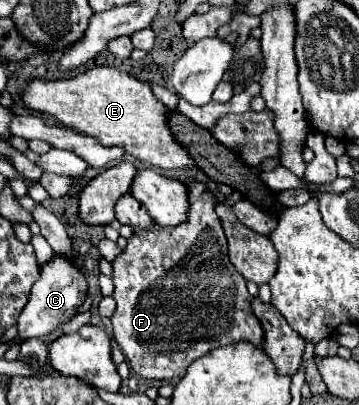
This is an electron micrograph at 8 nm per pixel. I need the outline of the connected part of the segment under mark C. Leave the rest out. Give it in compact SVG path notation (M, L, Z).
M54 256L48 264L44 264L40 268L40 280L32 286L28 304L24 306L24 310L18 318L18 334L22 338L44 336L44 334L52 332L58 324L68 322L76 314L76 308L86 300L86 290L88 290L86 278L76 268L76 264Z

